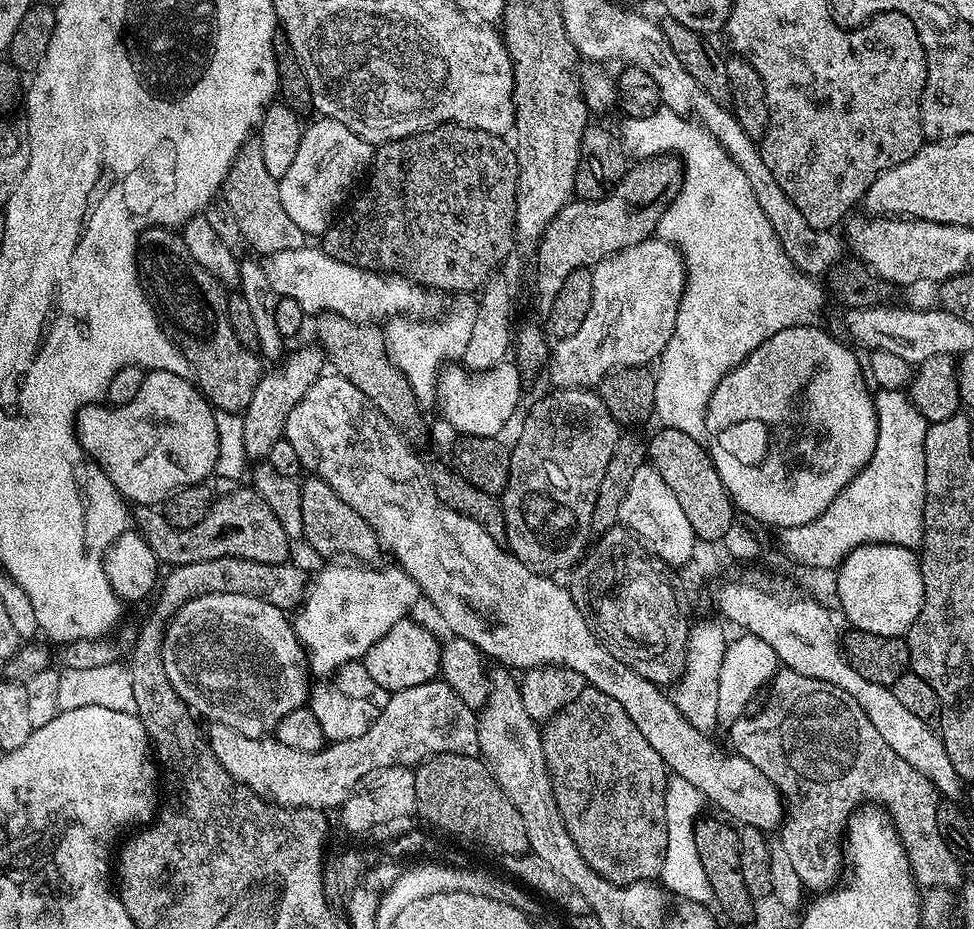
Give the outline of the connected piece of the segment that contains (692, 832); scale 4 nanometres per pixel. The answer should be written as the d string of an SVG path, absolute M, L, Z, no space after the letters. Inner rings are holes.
M673 775L669 779L666 790L668 841L666 842L666 858L662 862L658 880L673 897L680 896L676 898L708 906L714 901L714 890L710 890L710 878L706 878L706 870L702 868L696 845L696 825L701 819L700 811L703 808L706 808L706 801L698 790L698 786L690 786L690 782L686 782L686 778L681 776Z

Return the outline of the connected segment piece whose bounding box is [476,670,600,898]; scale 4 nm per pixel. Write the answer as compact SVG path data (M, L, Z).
M508 670L496 671L491 673L488 697L483 708L479 709L476 722L480 756L498 786L502 786L506 798L514 802L514 810L522 814L531 855L542 858L542 862L558 870L558 874L562 874L562 878L566 878L582 898L592 896L594 890L598 890L600 875L590 867L586 858L578 854L578 846L574 846L574 838L570 838L570 830L566 830L554 798L546 754L542 750L541 729L537 721L526 714L517 677Z

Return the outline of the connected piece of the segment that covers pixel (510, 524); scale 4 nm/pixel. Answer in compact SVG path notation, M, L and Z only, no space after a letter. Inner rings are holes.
M551 391L534 401L524 416L520 437L510 448L510 478L502 493L508 551L527 568L545 574L567 573L589 547L598 486L622 431L599 391Z

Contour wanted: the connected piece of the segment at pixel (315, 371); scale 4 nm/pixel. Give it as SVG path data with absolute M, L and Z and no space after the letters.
M313 346L291 352L289 351L275 366L269 367L272 368L269 372L267 369L261 375L258 386L254 386L254 398L250 398L250 406L246 406L243 410L242 439L244 453L247 454L249 461L267 461L274 442L284 439L284 427L290 410L298 406L306 390L314 386L317 378L325 375L326 357L323 348Z

